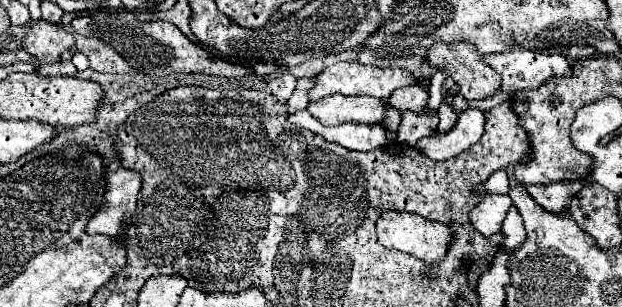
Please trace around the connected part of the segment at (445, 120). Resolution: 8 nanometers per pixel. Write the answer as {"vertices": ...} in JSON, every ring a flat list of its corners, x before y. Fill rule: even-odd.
{"vertices":[[443,103,439,107,439,127,437,127,437,133,445,133,445,129,451,129,453,127,453,121,457,121,457,113,451,109,449,103]]}

